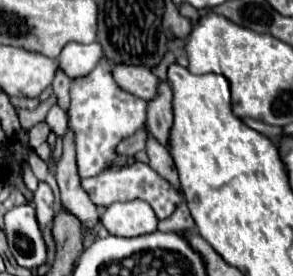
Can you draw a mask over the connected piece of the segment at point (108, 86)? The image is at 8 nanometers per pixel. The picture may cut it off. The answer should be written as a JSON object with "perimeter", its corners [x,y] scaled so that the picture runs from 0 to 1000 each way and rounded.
{"perimeter":[[[345,214],[331,243],[270,286],[242,293],[242,388],[235,388],[235,460],[263,482],[263,598],[276,641],[317,641],[358,612],[365,591],[433,598],[454,569],[392,562],[392,533],[413,504],[447,496],[468,467],[495,460],[495,366],[420,330],[372,264],[365,214]]]}

